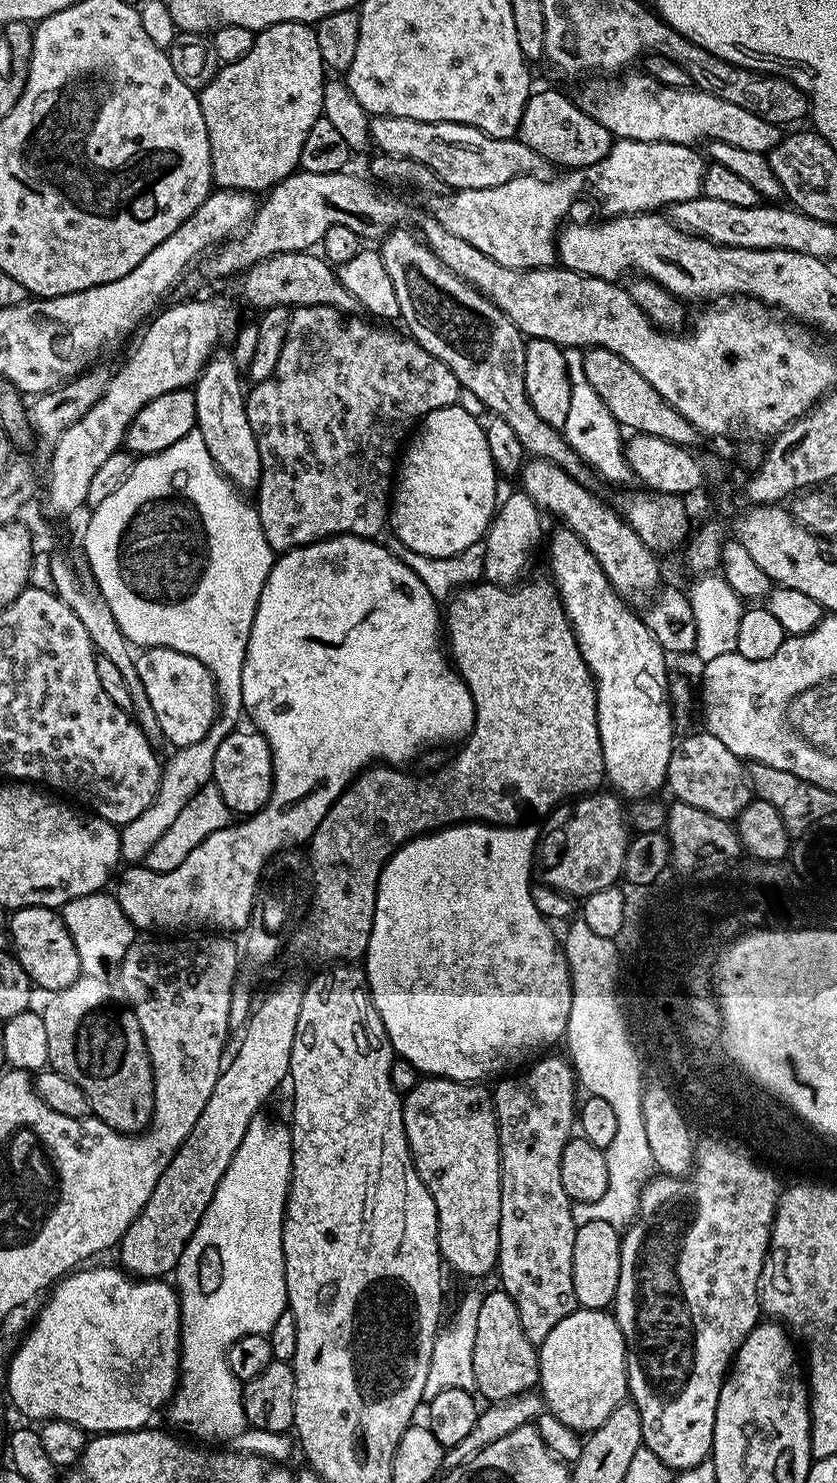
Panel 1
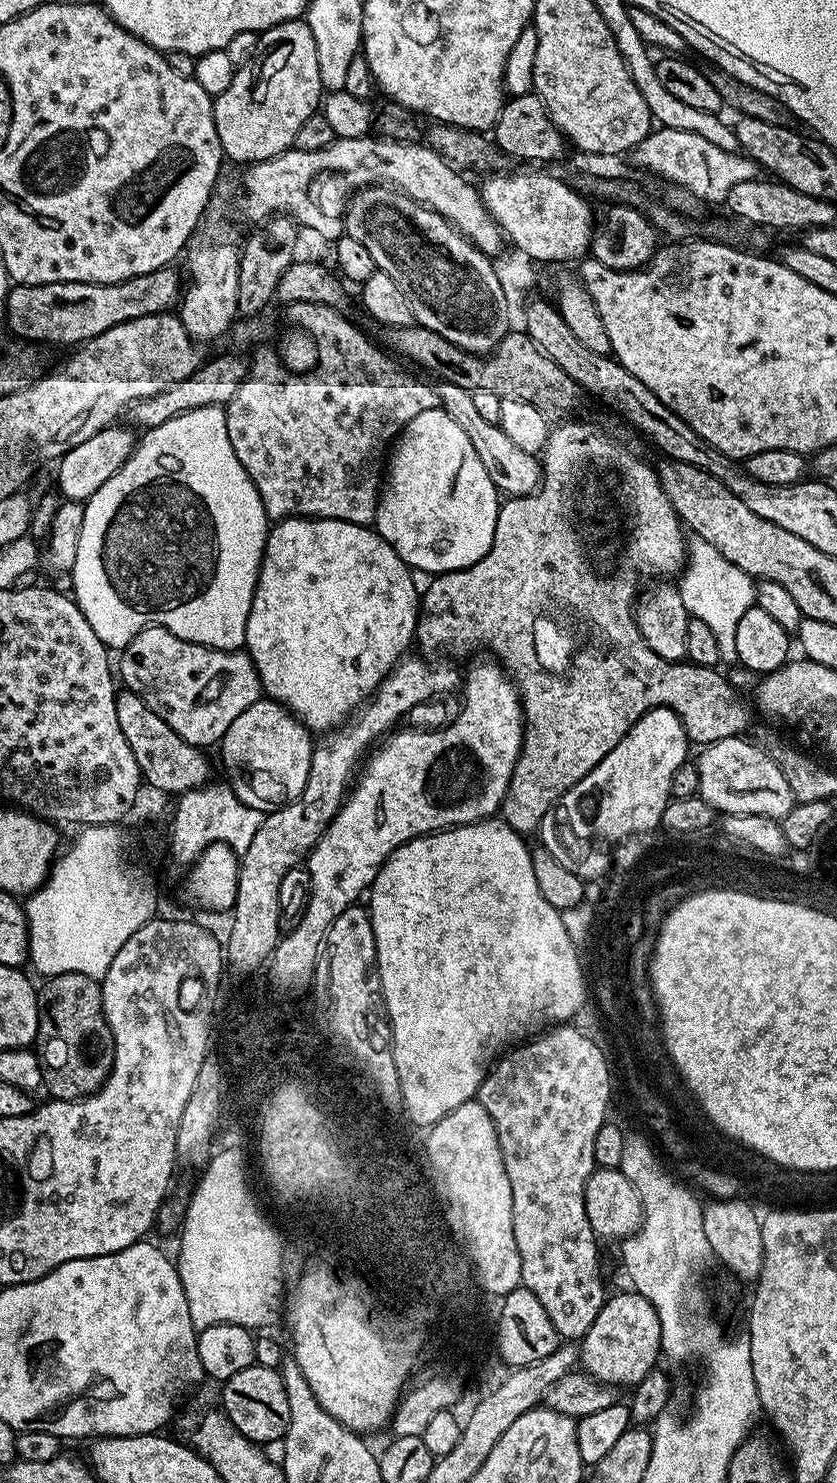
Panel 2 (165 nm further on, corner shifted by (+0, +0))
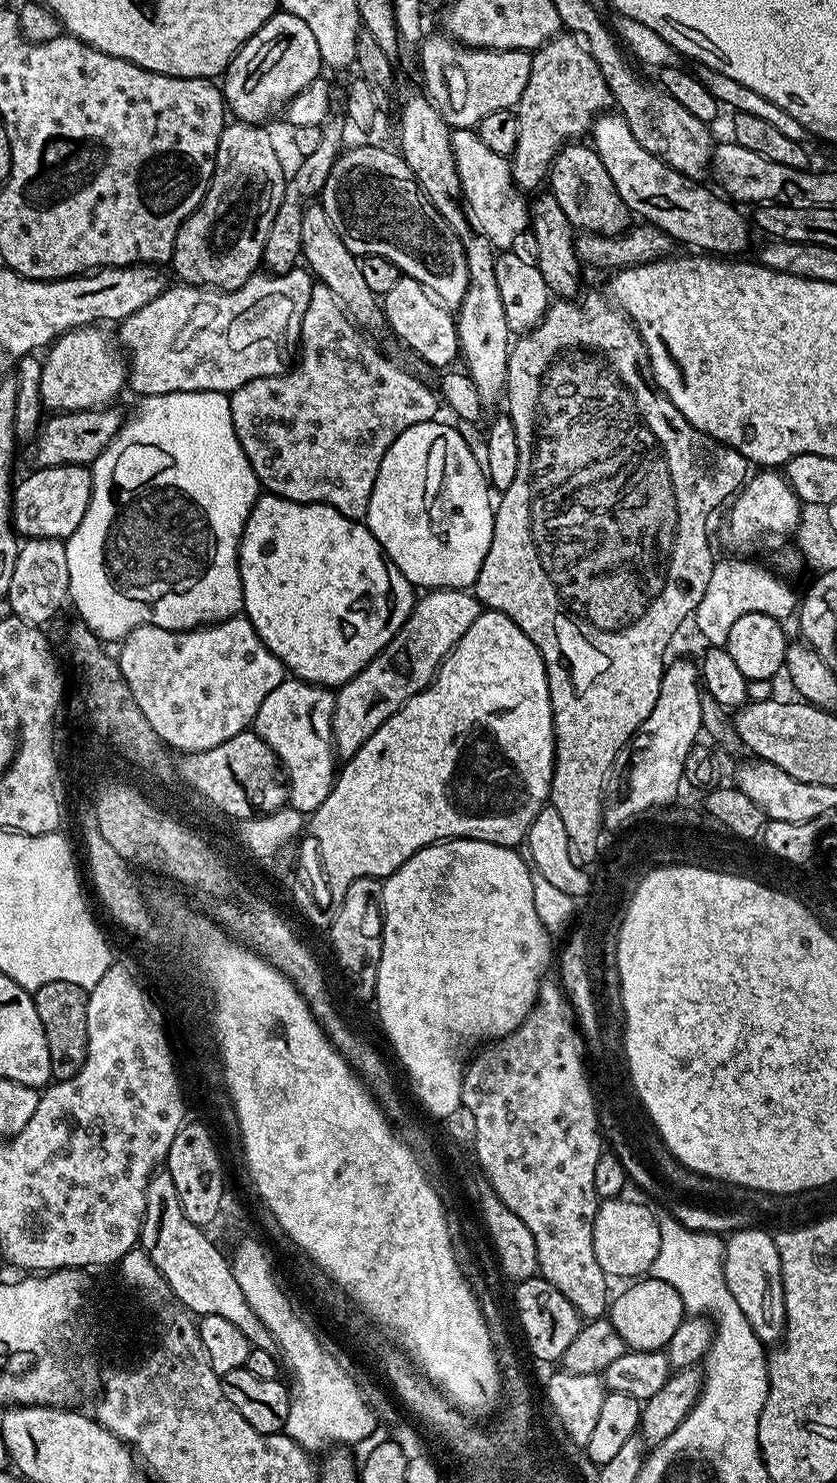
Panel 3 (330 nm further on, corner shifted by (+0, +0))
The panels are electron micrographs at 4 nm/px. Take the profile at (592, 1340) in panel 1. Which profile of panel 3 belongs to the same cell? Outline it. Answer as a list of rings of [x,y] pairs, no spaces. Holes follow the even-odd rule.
[[[640,1278],[629,1283],[625,1292],[615,1293],[610,1304],[610,1319],[614,1330],[624,1339],[631,1351],[658,1351],[667,1349],[674,1330],[683,1322],[686,1309],[678,1290],[661,1280]]]

